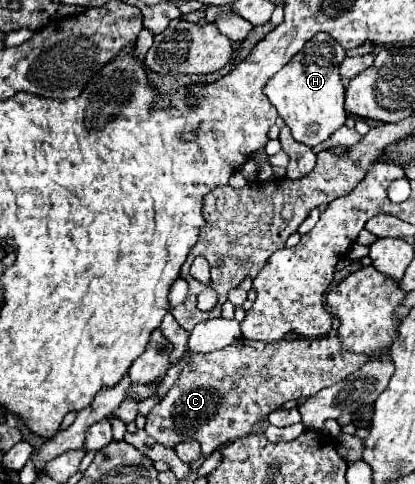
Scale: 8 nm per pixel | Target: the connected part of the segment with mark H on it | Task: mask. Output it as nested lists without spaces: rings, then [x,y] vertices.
[[[325,32],[313,36],[305,48],[295,54],[289,64],[285,64],[265,88],[265,96],[275,106],[277,114],[291,128],[291,136],[305,144],[317,146],[325,142],[337,128],[341,128],[347,120],[347,112],[343,108],[345,88],[339,76],[339,64],[343,62],[343,48]]]

